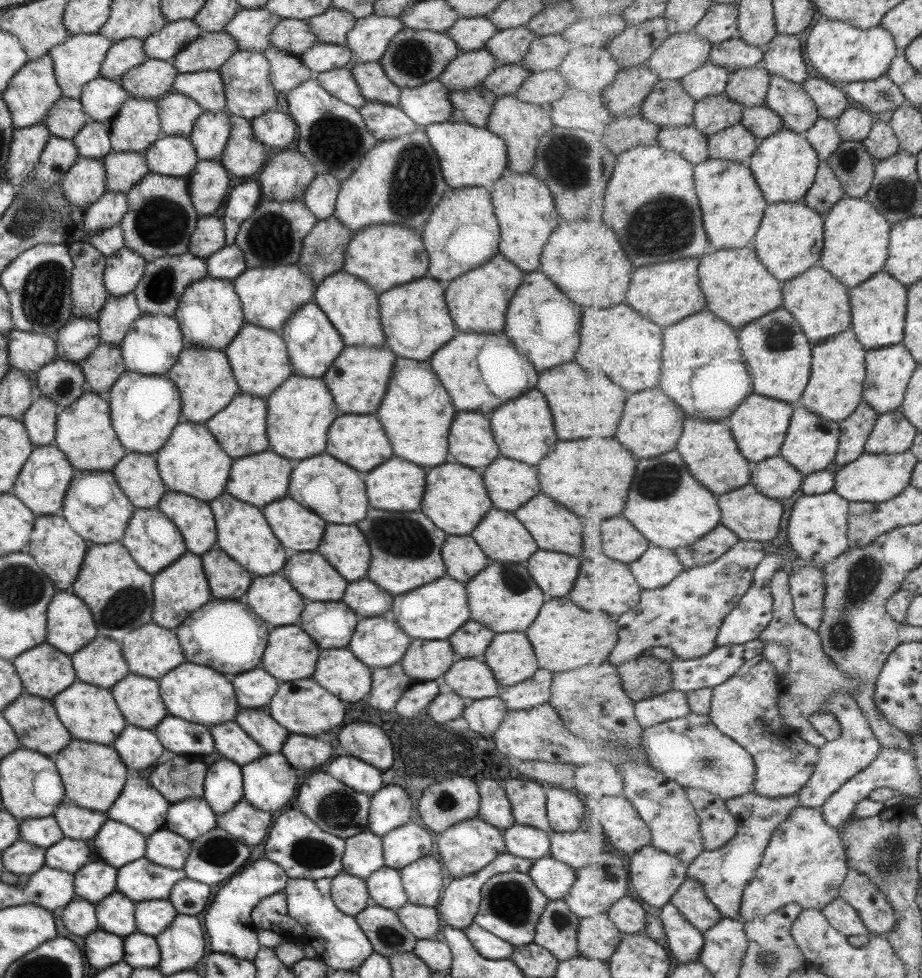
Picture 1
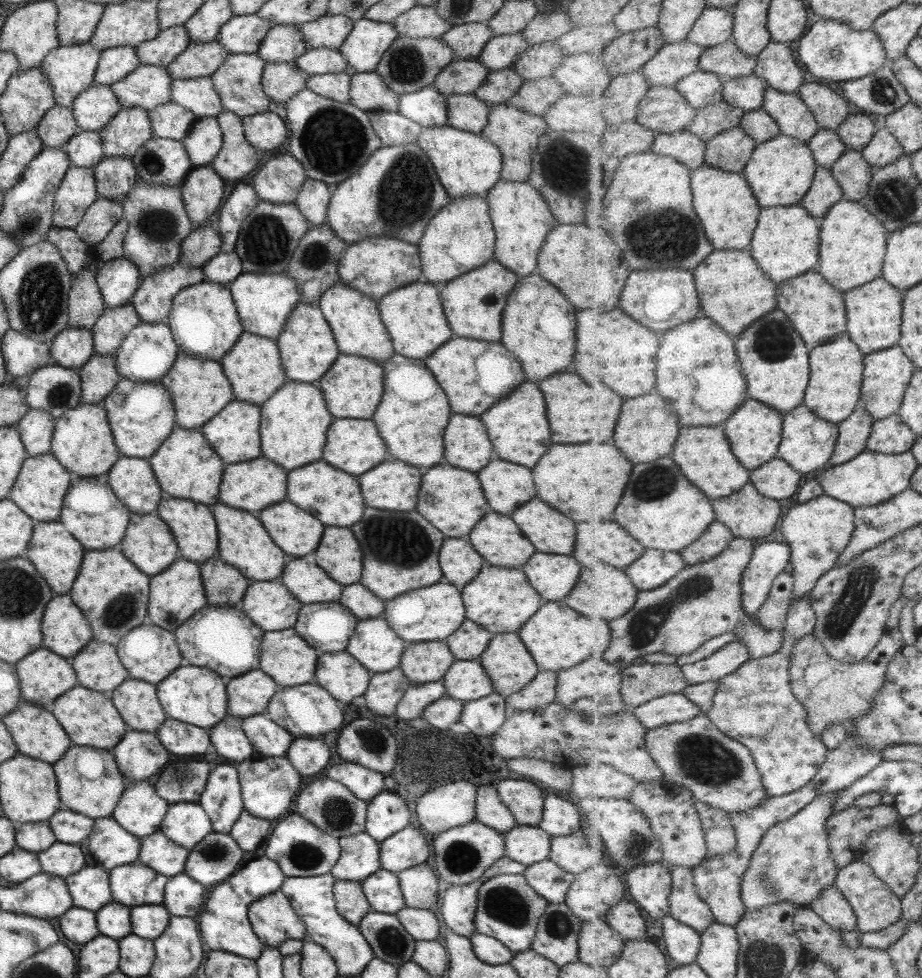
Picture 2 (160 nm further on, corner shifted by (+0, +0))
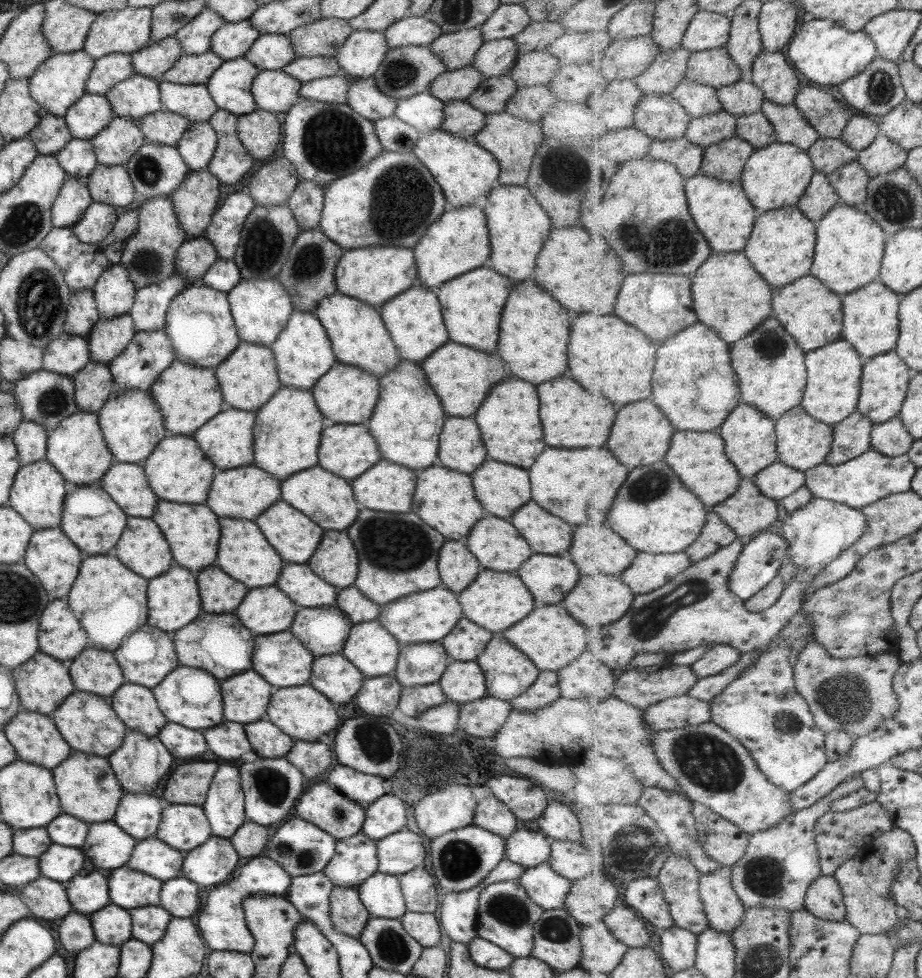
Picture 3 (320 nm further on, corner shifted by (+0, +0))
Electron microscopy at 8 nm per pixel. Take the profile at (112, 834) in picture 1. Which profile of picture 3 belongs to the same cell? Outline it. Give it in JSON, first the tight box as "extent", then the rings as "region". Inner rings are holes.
{"extent":[80,820,134,870],"region":[[[112,820],[88,823],[87,834],[80,851],[89,858],[93,866],[107,870],[125,866],[131,856],[134,838],[125,834]]]}

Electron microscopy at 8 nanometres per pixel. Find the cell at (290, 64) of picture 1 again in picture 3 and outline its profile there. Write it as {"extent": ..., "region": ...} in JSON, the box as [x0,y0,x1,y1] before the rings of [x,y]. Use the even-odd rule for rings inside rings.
{"extent":[250,70,300,113],"region":[[[280,70],[259,71],[250,88],[258,111],[287,113],[297,101],[300,82]]]}

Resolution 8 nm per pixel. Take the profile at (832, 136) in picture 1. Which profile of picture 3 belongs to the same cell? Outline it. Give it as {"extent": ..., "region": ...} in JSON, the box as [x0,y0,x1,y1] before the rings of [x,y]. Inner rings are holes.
{"extent":[808,137,860,176],"region":[[[821,137],[808,153],[812,156],[816,171],[829,176],[851,163],[851,160],[856,160],[860,151],[849,147],[840,139]]]}

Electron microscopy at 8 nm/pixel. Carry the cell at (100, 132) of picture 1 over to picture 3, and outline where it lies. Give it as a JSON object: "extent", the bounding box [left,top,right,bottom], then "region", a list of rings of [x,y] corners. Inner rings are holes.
{"extent":[54,139,97,180],"region":[[[71,139],[54,157],[66,177],[85,180],[97,164],[91,143],[87,140]]]}

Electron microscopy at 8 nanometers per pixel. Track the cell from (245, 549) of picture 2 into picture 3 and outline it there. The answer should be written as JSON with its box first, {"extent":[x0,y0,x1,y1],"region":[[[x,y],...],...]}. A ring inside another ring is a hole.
{"extent":[215,517,281,590],"region":[[[218,517],[218,523],[221,536],[219,536],[215,564],[227,576],[244,585],[247,590],[276,585],[281,570],[281,558],[275,554],[275,550],[269,546],[265,537],[261,536],[259,527],[249,520],[233,520],[229,517]]]}

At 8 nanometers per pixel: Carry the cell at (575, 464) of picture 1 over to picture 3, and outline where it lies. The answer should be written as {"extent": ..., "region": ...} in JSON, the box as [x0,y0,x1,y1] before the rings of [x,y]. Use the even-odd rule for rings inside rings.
{"extent":[527,446,633,524],"region":[[[545,446],[527,472],[531,484],[531,500],[567,524],[603,522],[607,520],[617,490],[623,486],[633,469],[621,464],[618,458],[603,448],[557,450]]]}

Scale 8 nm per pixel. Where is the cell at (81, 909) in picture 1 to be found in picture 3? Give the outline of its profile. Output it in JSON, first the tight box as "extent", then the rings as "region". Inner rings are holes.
{"extent":[57,911,94,954],"region":[[[71,911],[62,918],[63,922],[57,928],[57,936],[63,950],[67,950],[69,954],[77,954],[93,944],[94,934],[89,916]]]}

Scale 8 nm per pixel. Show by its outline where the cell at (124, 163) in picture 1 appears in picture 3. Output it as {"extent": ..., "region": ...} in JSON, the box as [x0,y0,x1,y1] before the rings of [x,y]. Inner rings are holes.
{"extent":[85,164,137,209],"region":[[[96,164],[85,179],[92,202],[127,209],[137,201],[134,188],[124,166],[102,166]]]}

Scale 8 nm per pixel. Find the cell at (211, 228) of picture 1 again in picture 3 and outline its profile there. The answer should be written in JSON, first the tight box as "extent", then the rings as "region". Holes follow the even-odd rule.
{"extent":[174,236,218,287],"region":[[[203,236],[195,239],[184,241],[175,253],[175,270],[174,274],[182,280],[185,287],[199,283],[199,280],[207,272],[207,269],[218,259],[214,246]]]}

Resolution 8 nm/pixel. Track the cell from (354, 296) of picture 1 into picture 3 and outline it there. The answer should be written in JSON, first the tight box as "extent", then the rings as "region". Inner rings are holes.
{"extent":[313,292,400,379],"region":[[[335,292],[325,295],[318,302],[313,314],[324,328],[336,363],[358,367],[377,379],[397,366],[400,354],[384,327],[380,314],[372,306]]]}

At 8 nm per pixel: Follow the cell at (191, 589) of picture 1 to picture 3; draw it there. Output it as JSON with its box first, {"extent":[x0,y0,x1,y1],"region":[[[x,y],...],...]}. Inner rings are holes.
{"extent":[146,564,202,634],"region":[[[173,564],[164,573],[149,579],[146,587],[146,625],[172,634],[191,623],[202,611],[195,574]]]}

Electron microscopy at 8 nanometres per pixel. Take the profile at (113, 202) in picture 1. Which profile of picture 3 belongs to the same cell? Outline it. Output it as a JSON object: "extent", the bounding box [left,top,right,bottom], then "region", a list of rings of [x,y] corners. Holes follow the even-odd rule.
{"extent":[70,202,119,245],"region":[[[92,202],[70,229],[81,243],[98,245],[111,232],[119,212],[108,204]]]}

